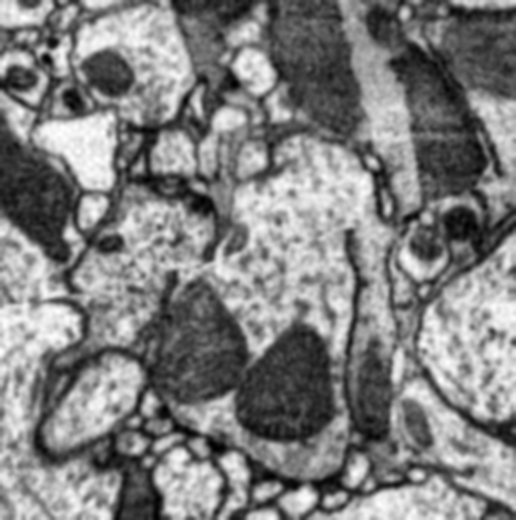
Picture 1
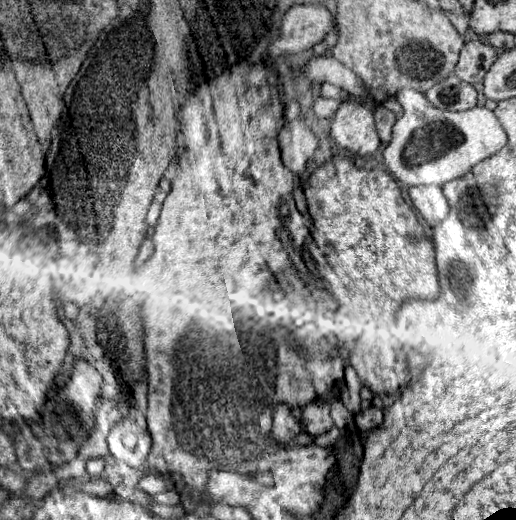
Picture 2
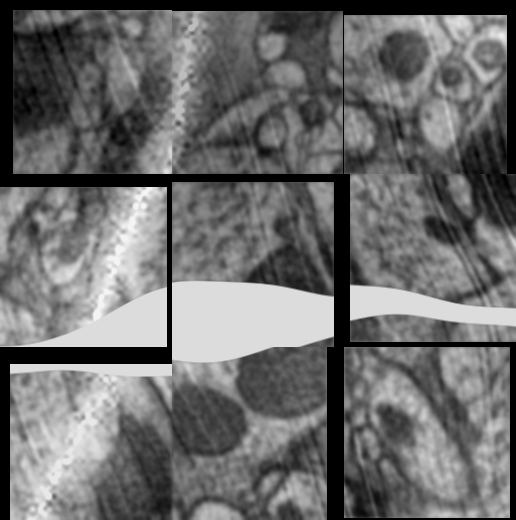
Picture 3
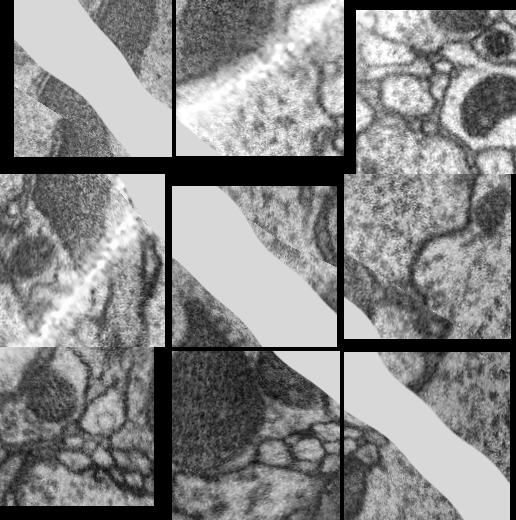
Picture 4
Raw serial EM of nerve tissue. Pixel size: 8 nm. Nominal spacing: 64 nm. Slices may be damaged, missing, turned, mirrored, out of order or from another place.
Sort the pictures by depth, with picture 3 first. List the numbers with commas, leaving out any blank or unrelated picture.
3, 1, 2, 4

